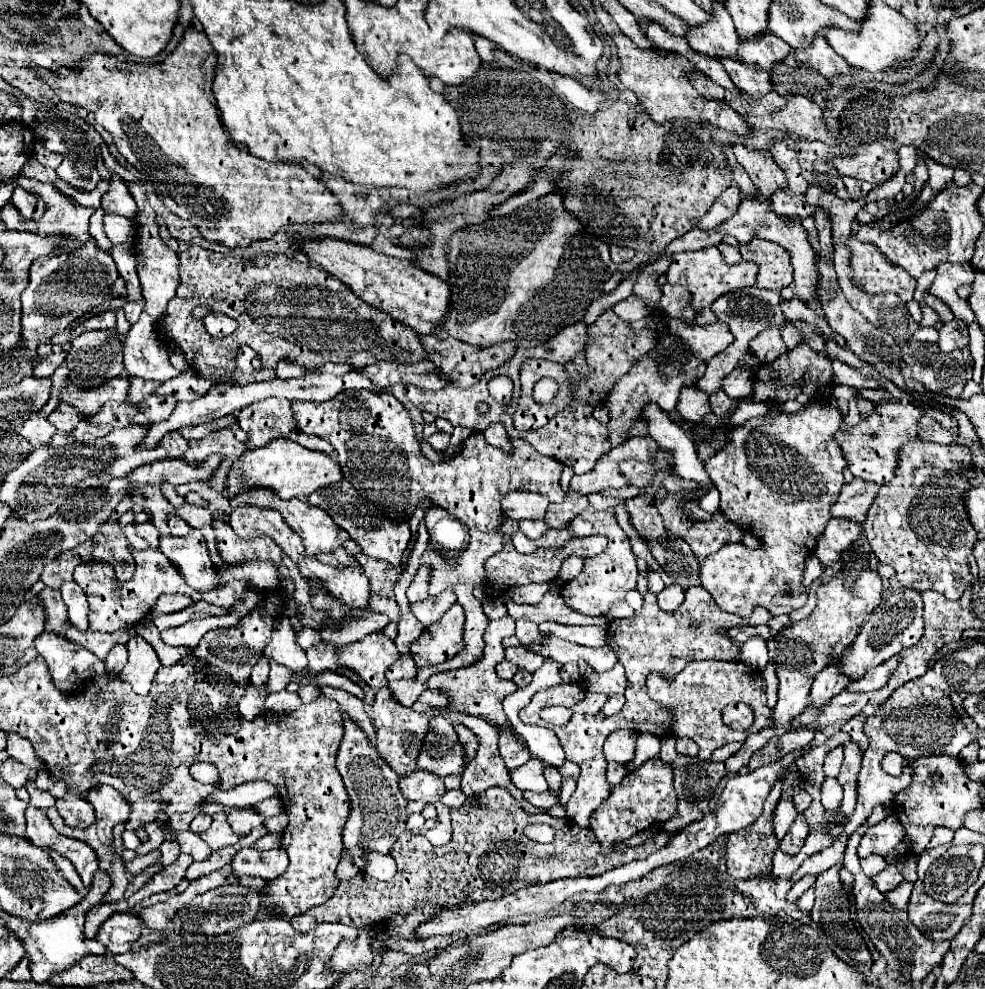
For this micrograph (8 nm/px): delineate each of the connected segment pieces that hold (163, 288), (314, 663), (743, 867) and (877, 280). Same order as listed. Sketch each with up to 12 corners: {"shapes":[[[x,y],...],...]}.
{"shapes":[[[141,208],[137,272],[145,312],[161,318],[179,286],[179,258]],[[321,642],[307,650],[313,672],[334,671],[363,688],[364,701],[372,704],[373,692],[353,670],[339,666],[337,646]],[[781,782],[771,790],[761,818],[727,838],[733,878],[771,874],[779,848],[773,812]],[[849,238],[853,282],[913,300],[915,278],[877,248]]]}

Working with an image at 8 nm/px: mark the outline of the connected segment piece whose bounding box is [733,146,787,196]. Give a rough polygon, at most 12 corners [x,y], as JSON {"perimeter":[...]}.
{"perimeter":[[733,146],[759,194],[787,190],[787,178],[775,162]]}

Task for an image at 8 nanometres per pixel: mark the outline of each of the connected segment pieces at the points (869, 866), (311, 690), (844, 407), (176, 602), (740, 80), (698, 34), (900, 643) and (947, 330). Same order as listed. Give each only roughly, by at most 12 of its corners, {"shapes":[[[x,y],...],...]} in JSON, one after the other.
{"shapes":[[[869,856],[861,860],[867,876],[875,876],[887,866],[882,856]],[[314,683],[301,686],[297,692],[305,704],[321,696]],[[847,385],[836,386],[832,396],[842,414],[855,390]],[[163,594],[153,616],[179,612],[193,600],[184,594]],[[721,62],[751,98],[773,90],[771,74],[753,70],[743,62]],[[729,12],[693,30],[689,46],[709,58],[739,60],[739,36]],[[921,594],[873,610],[841,658],[849,682],[923,634]],[[951,320],[939,328],[939,348],[953,352],[969,344],[967,324]]]}

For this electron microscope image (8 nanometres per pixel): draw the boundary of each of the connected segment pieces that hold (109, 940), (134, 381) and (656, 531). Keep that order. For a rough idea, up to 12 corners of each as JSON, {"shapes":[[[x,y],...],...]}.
{"shapes":[[[113,914],[95,940],[107,952],[125,952],[141,936],[133,914]],[[129,376],[129,402],[139,404],[153,394],[157,382]],[[653,498],[625,502],[635,530],[667,546],[663,518]]]}

